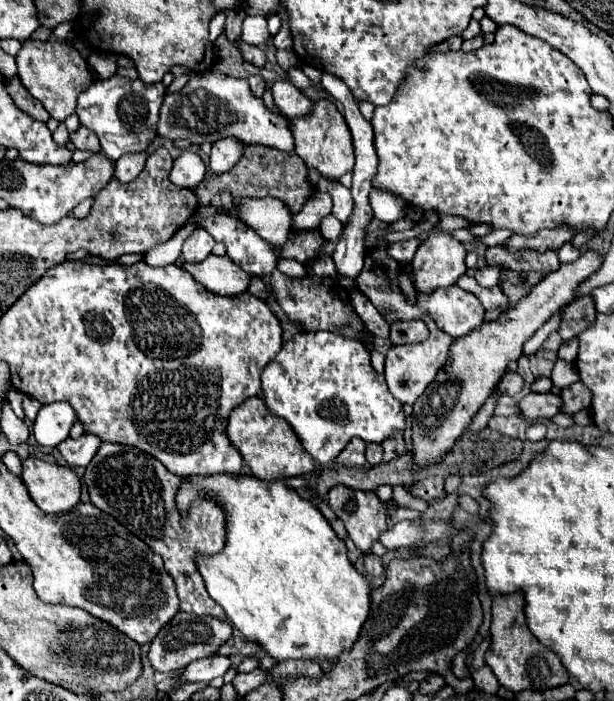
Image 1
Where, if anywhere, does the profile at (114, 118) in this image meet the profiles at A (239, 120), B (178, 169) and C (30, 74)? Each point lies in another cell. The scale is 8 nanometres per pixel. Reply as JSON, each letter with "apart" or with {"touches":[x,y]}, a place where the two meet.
{"A":{"touches":[159,113]},"B":"apart","C":{"touches":[80,92]}}

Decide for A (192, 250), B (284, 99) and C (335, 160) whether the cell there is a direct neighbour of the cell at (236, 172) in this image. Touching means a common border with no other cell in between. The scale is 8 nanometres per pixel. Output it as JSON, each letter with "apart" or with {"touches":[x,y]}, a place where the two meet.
{"A":"apart","B":"apart","C":{"touches":[300,158]}}

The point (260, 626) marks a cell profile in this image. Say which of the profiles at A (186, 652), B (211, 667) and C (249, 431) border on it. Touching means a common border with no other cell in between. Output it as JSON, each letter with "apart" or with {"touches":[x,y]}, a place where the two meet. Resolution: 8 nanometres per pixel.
{"A":{"touches":[232,625]},"B":"apart","C":{"touches":[261,479]}}

